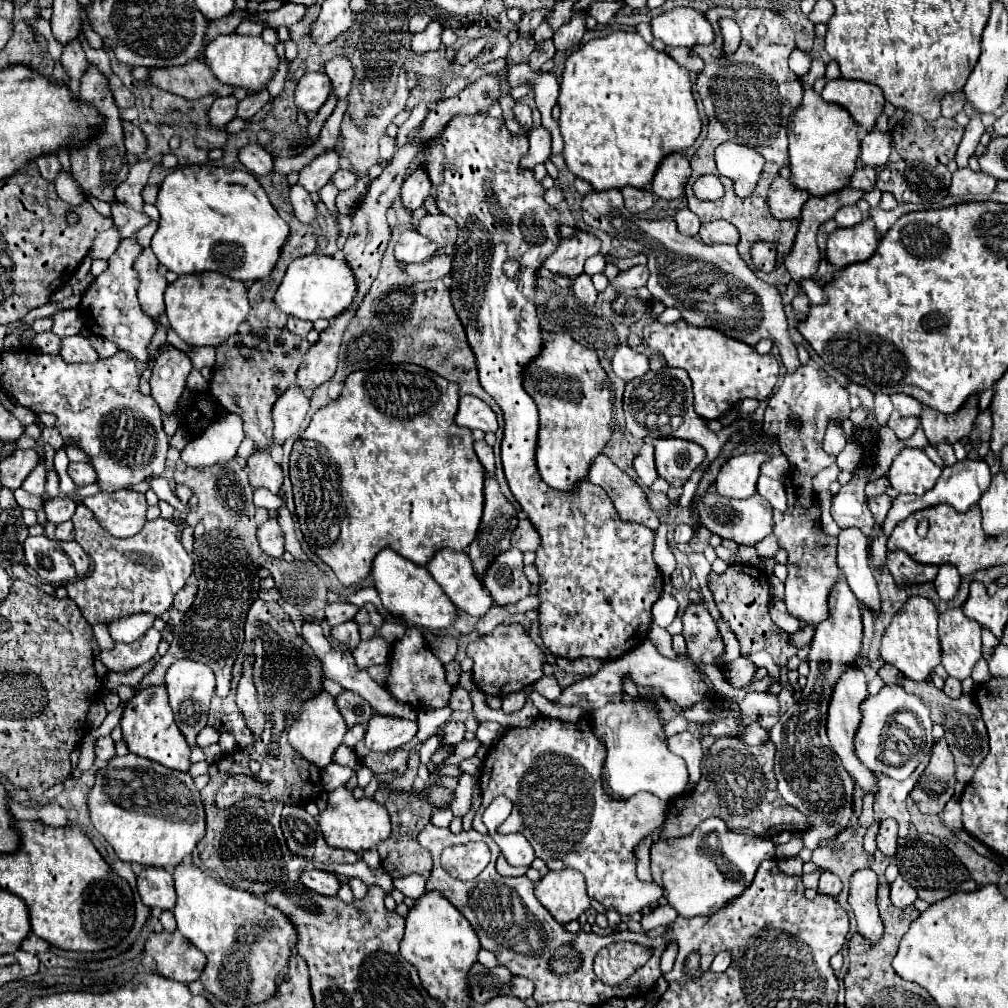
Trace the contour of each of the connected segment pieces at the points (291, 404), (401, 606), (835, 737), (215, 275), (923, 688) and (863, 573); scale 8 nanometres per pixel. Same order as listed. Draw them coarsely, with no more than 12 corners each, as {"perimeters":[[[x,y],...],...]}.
{"perimeters":[[[299,386],[273,406],[275,444],[303,428],[309,398]],[[391,548],[371,574],[385,610],[439,632],[453,602],[427,568]],[[847,666],[833,686],[827,736],[845,770],[867,794],[873,772],[853,750],[867,698],[861,668]],[[221,272],[165,290],[171,328],[219,346],[249,314],[247,286]],[[891,664],[885,684],[899,684],[945,728],[957,782],[969,782],[985,758],[987,730],[971,696],[949,698],[931,682],[903,678]],[[843,528],[837,566],[861,604],[879,612],[867,536]]]}

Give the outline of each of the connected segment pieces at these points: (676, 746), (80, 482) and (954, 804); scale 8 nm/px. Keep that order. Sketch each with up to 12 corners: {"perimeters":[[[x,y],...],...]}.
{"perimeters":[[[691,732],[669,738],[669,750],[681,756],[693,790],[701,778],[701,744]],[[69,464],[69,476],[77,486],[97,482],[93,466]],[[951,798],[941,814],[949,830],[961,830],[961,806]]]}

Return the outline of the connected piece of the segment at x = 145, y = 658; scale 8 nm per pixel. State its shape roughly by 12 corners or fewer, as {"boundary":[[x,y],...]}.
{"boundary":[[151,628],[131,644],[101,650],[113,672],[129,672],[157,654],[161,632]]}

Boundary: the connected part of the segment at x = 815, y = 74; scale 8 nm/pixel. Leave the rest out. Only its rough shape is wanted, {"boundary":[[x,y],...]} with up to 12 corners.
{"boundary":[[815,58],[809,72],[801,78],[803,88],[813,88],[813,82],[823,78],[825,64]]}

